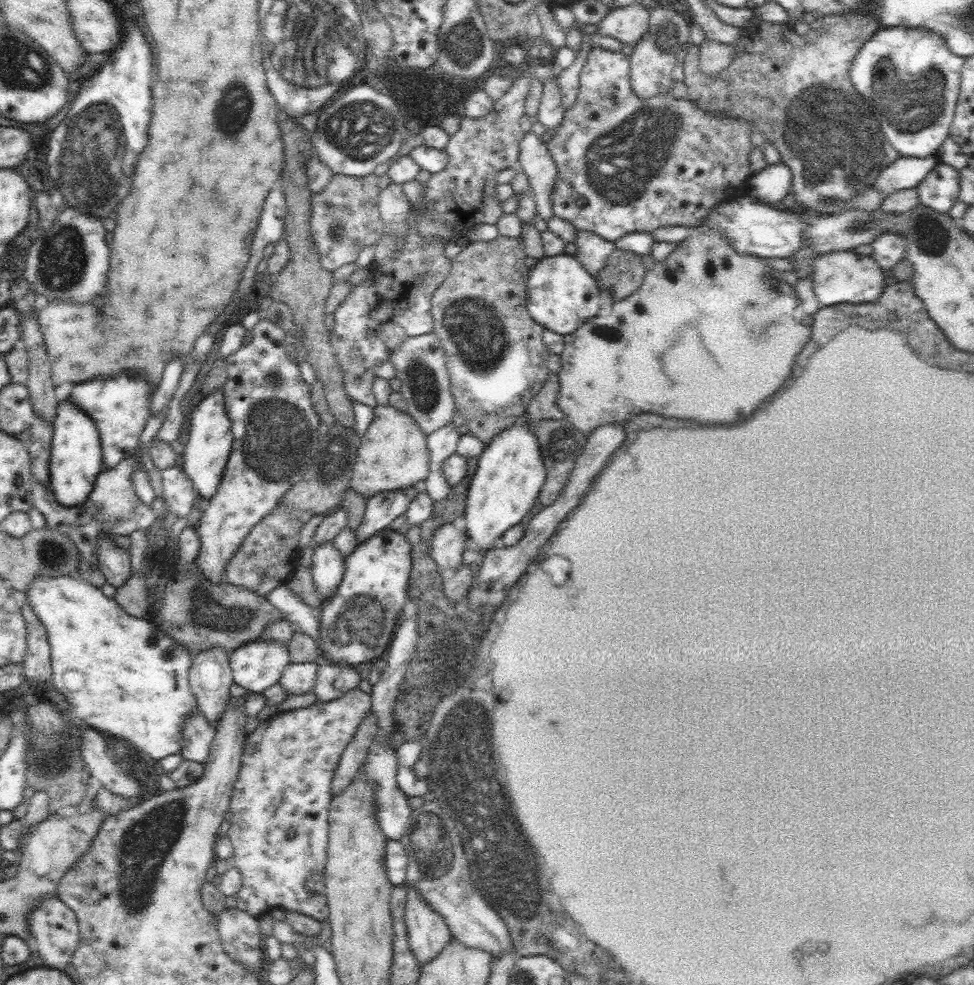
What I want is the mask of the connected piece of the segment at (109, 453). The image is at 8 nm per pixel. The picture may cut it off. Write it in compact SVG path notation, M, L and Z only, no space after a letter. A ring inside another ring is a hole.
M120 374L116 378L96 378L90 382L76 383L69 397L80 410L84 410L98 427L103 452L103 462L108 469L118 467L139 449L140 434L152 416L150 382L144 376Z

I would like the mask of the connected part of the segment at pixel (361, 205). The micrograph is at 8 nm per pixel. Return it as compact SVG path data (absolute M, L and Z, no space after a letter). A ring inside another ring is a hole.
M375 173L362 177L335 174L322 192L312 194L310 230L324 269L333 272L355 262L362 249L378 242L384 230L378 208L379 194Z

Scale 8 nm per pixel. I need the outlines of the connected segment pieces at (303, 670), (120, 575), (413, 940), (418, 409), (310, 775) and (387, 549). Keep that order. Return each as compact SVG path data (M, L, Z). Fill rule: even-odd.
M290 662L284 668L279 683L286 690L287 694L306 694L306 692L310 692L314 688L318 666L315 662Z
M100 530L100 534L106 534L106 537L98 537L95 557L106 582L117 590L119 586L128 581L133 573L132 566L130 566L130 553L129 550L114 543L110 531Z
M406 886L406 892L405 921L409 946L418 961L418 968L422 968L441 954L453 936L442 915L416 891L416 887Z
M434 332L408 338L389 359L396 368L395 378L401 382L400 394L407 401L407 413L414 418L426 436L452 423L456 412L445 359L444 348Z
M356 687L352 690L342 694L340 698L334 698L330 702L322 702L317 700L311 706L306 708L298 708L291 711L280 710L273 716L270 716L260 726L247 735L246 742L244 742L244 754L242 754L242 766L240 766L240 774L234 782L234 788L232 789L232 796L229 801L229 812L231 813L232 820L229 824L229 830L227 836L230 838L233 845L234 856L231 860L232 865L241 873L242 885L240 890L235 894L236 907L240 910L244 910L250 913L252 916L258 917L264 912L270 912L275 908L281 908L283 911L294 910L306 916L311 916L319 921L328 920L329 910L326 895L314 894L310 890L306 890L305 881L310 877L312 872L325 871L325 864L327 861L327 847L329 842L329 808L331 806L332 796L332 779L334 778L335 770L338 768L339 760L341 759L344 749L349 745L349 742L354 738L354 734L358 730L358 726L362 724L362 720L370 714L372 697L370 694L361 690L360 687ZM288 830L296 830L294 835L289 836Z
M389 528L382 529L370 538L360 542L354 552L345 556L345 569L342 582L338 585L338 591L323 602L320 621L320 648L323 654L333 663L347 662L354 669L359 663L366 664L373 658L383 656L388 650L394 629L405 608L408 590L412 586L410 574L414 558L411 554L411 544L404 534Z

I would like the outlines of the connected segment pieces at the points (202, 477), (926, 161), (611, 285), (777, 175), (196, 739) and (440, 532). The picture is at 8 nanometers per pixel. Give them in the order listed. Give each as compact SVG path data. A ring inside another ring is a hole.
M216 390L216 392L205 396L202 402L192 411L190 418L188 442L184 444L183 472L192 481L197 493L206 502L216 494L232 450L233 434L230 430L230 417L228 417L225 409L223 390Z
M937 153L928 155L926 158L901 156L880 172L872 187L887 196L894 191L916 187L939 162Z
M615 249L606 262L606 268L598 274L596 284L601 296L612 293L612 300L621 301L630 296L642 284L646 270L642 256L633 251Z
M784 163L769 165L753 173L747 180L746 194L761 203L773 204L784 200L791 191L792 171Z
M194 708L190 718L184 722L181 752L183 758L198 763L206 762L214 737L214 726L198 708Z
M440 524L434 531L431 540L431 557L438 565L442 580L454 576L462 565L462 556L466 550L466 540L470 540L466 528L461 524Z

